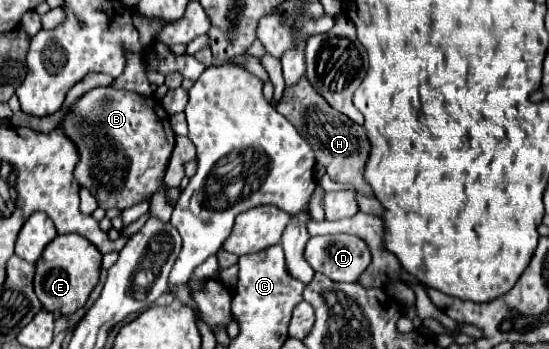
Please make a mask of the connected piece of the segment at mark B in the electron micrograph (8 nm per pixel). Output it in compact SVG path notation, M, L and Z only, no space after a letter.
M96 87L86 95L82 95L74 103L72 111L66 115L66 135L78 145L80 151L80 161L76 165L74 177L82 187L94 191L94 195L100 201L99 206L103 209L116 207L124 210L132 207L136 203L150 199L160 187L164 187L168 203L176 205L176 197L180 197L180 189L178 187L170 189L164 183L164 175L176 145L176 135L170 127L168 113L154 97L142 97L136 95L134 91L118 91L114 87Z

